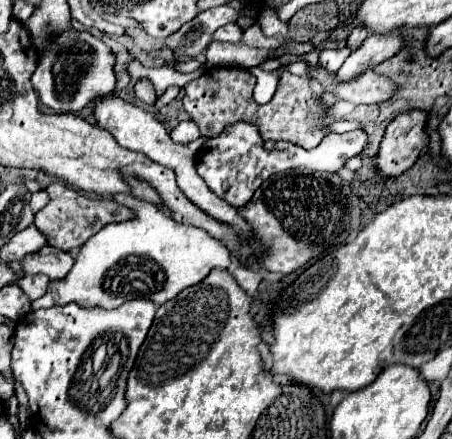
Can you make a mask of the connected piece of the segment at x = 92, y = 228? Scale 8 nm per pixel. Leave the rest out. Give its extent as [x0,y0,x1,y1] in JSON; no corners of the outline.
[35,183,135,251]

